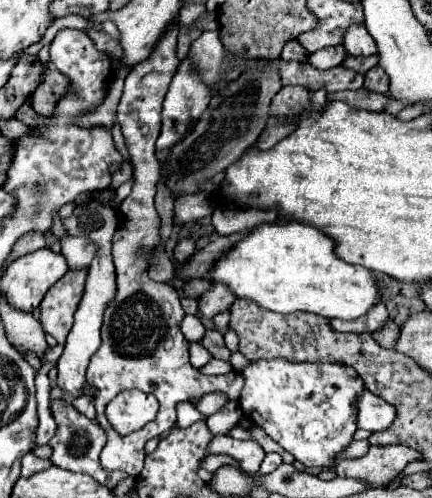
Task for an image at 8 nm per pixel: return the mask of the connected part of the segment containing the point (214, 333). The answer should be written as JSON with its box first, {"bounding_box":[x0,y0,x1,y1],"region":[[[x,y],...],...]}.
{"bounding_box":[200,329,230,359],"region":[[[208,329],[208,331],[204,333],[204,337],[202,337],[200,343],[202,343],[202,345],[210,351],[210,355],[216,357],[216,359],[228,359],[228,357],[230,357],[230,351],[228,351],[226,345],[224,345],[224,337],[222,337],[222,333],[220,333],[218,329]]]}

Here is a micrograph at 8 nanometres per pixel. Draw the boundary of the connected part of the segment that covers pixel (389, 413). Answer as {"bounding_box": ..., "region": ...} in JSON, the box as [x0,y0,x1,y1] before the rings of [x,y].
{"bounding_box":[356,391,396,431],"region":[[[362,391],[362,395],[356,401],[356,425],[358,429],[368,429],[368,431],[382,431],[392,425],[396,417],[396,409],[386,403],[382,397]]]}

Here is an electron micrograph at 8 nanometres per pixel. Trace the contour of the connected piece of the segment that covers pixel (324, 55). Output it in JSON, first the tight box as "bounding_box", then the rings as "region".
{"bounding_box":[308,47,344,71],"region":[[[326,47],[326,49],[320,49],[312,55],[308,55],[308,61],[312,67],[316,67],[318,71],[326,71],[326,69],[332,69],[332,67],[338,67],[342,65],[344,61],[344,47]]]}

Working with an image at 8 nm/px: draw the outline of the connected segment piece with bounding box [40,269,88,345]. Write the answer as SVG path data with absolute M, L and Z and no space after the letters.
M70 269L58 283L50 287L44 301L40 303L40 323L44 333L52 335L60 345L74 325L74 313L84 293L88 269Z

